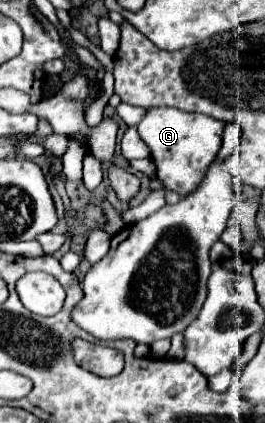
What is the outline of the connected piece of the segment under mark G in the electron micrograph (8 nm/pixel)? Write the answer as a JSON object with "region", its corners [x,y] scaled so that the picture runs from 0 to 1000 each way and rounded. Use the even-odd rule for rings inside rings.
{"region":[[[585,253],[562,258],[540,286],[525,291],[517,310],[532,329],[570,352],[570,371],[592,390],[592,423],[645,452],[668,452],[675,461],[721,456],[743,433],[766,423],[789,385],[826,357],[834,319],[842,319],[842,291],[766,272],[766,267],[698,267],[653,253]]]}

